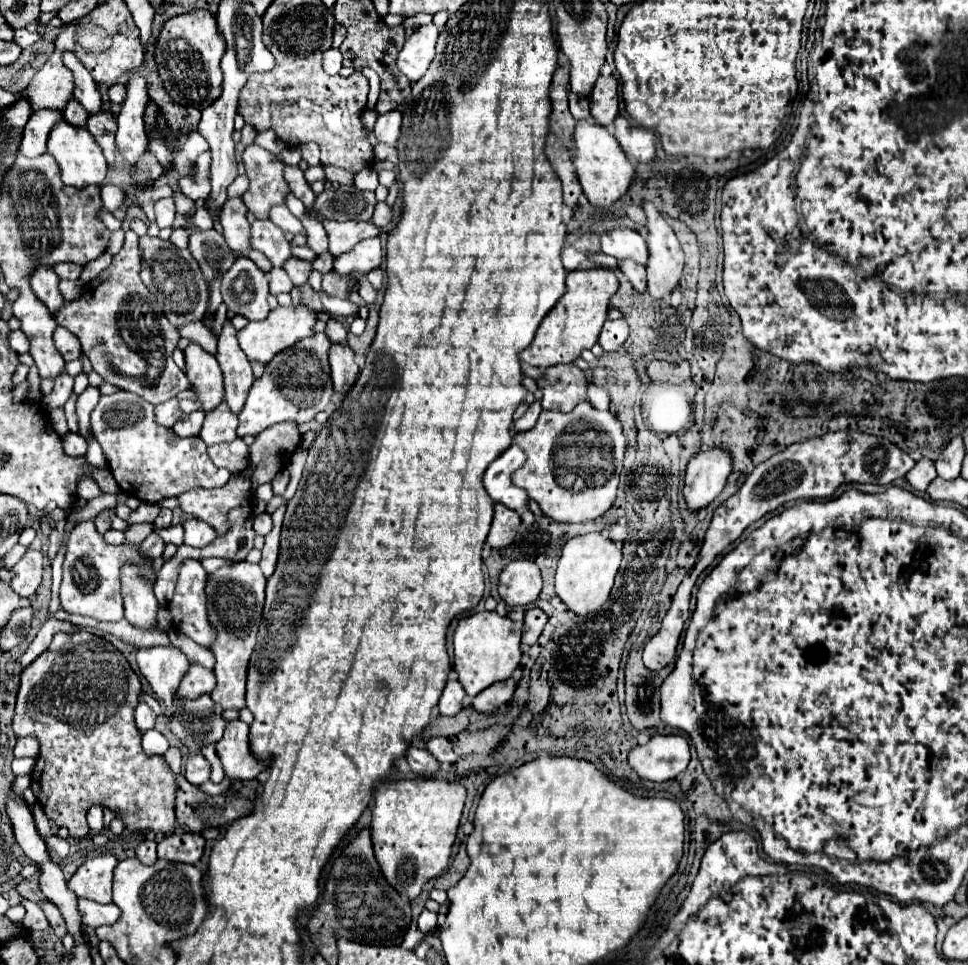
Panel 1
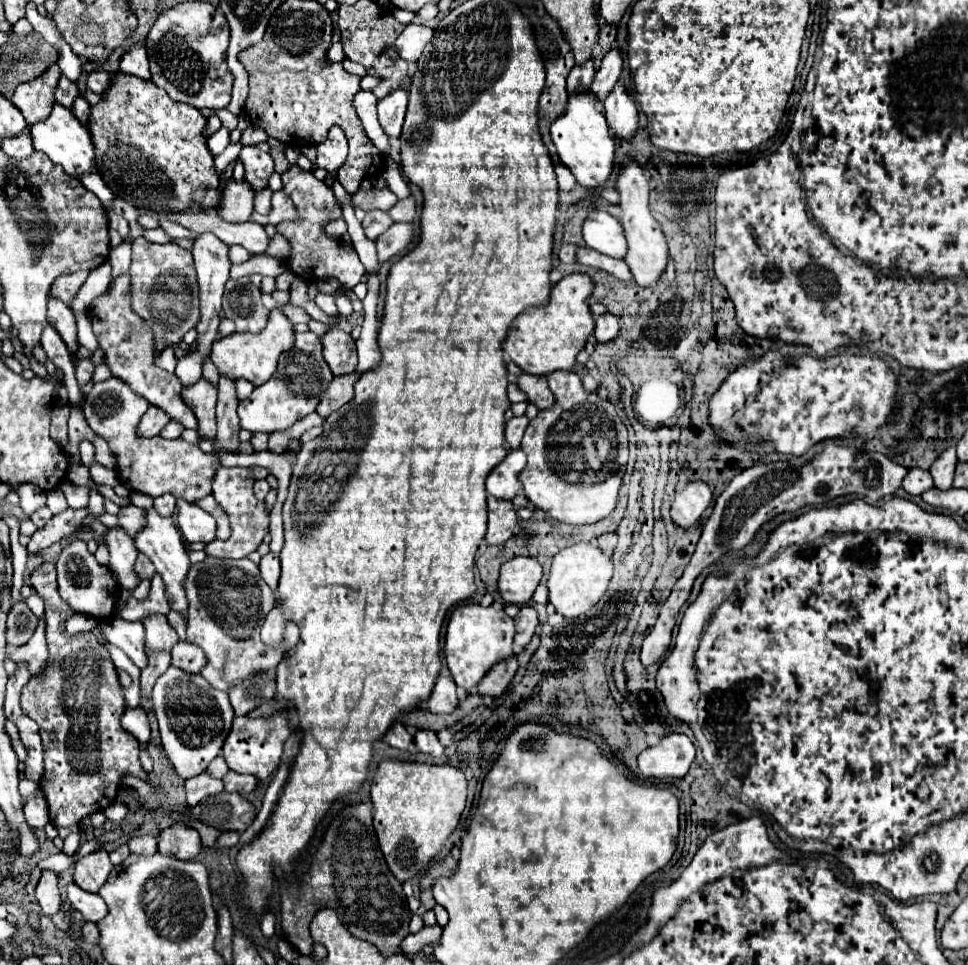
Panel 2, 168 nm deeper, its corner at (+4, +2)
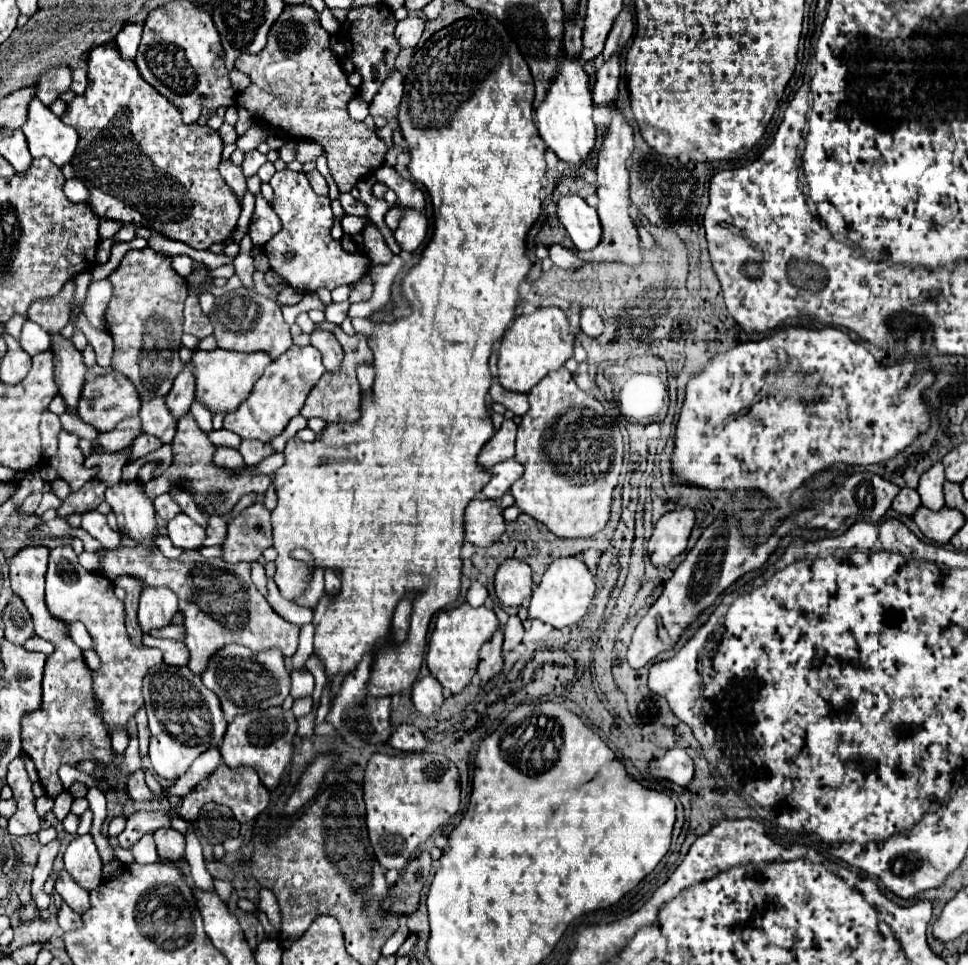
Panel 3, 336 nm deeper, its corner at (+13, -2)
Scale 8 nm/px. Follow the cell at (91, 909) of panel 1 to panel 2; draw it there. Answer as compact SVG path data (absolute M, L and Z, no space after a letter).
M74 883L68 887L68 901L72 903L74 909L78 909L82 913L82 917L86 921L92 921L92 923L102 921L102 917L106 917L106 913L108 913L106 903L102 901L102 897L98 893L82 891Z

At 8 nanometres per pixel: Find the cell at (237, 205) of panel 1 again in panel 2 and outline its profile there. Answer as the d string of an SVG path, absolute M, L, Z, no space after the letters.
M228 179L220 197L218 215L226 223L248 221L254 211L254 191L246 181Z

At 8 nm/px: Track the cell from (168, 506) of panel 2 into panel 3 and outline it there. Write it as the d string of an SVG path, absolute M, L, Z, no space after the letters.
M159 495L155 501L153 501L153 505L155 505L155 511L157 511L157 515L163 519L163 521L169 521L169 519L173 519L177 513L181 513L181 507L173 501L173 497L169 497L169 495Z

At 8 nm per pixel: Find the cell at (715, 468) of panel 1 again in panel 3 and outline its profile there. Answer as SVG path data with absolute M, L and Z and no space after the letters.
M683 507L681 511L665 513L651 535L651 541L647 545L651 563L655 567L667 567L673 557L685 553L687 539L691 535L695 523L695 513L689 507Z

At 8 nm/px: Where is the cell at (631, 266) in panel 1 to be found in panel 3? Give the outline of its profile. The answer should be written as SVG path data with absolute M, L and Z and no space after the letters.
M551 245L549 247L549 259L561 269L577 269L577 267L583 265L583 261L577 257L577 251L565 249L561 245Z

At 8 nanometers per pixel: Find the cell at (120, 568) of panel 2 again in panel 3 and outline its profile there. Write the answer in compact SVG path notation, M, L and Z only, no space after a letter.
M97 509L95 511L85 511L81 513L81 527L97 541L105 545L105 549L115 549L121 543L121 535L115 533L107 525L107 517L101 515Z

